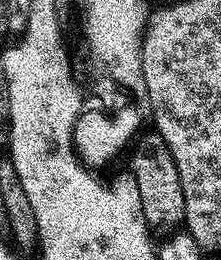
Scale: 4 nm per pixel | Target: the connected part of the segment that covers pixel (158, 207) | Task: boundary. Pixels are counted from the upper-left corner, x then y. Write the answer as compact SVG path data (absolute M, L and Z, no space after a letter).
M154 128L140 133L134 139L134 145L129 169L137 184L137 196L141 196L141 212L145 216L145 224L156 235L167 236L184 225L185 192L181 192L181 176L177 176L177 164L173 164L173 156L167 151L165 140Z

